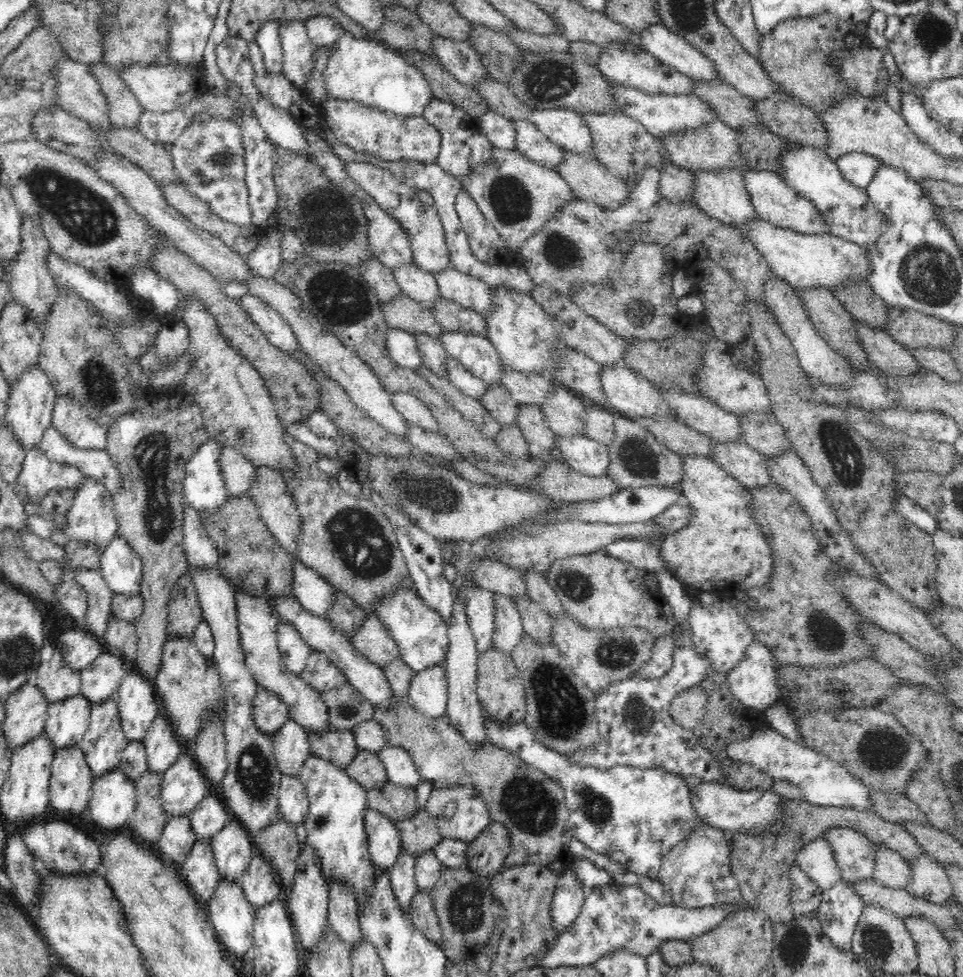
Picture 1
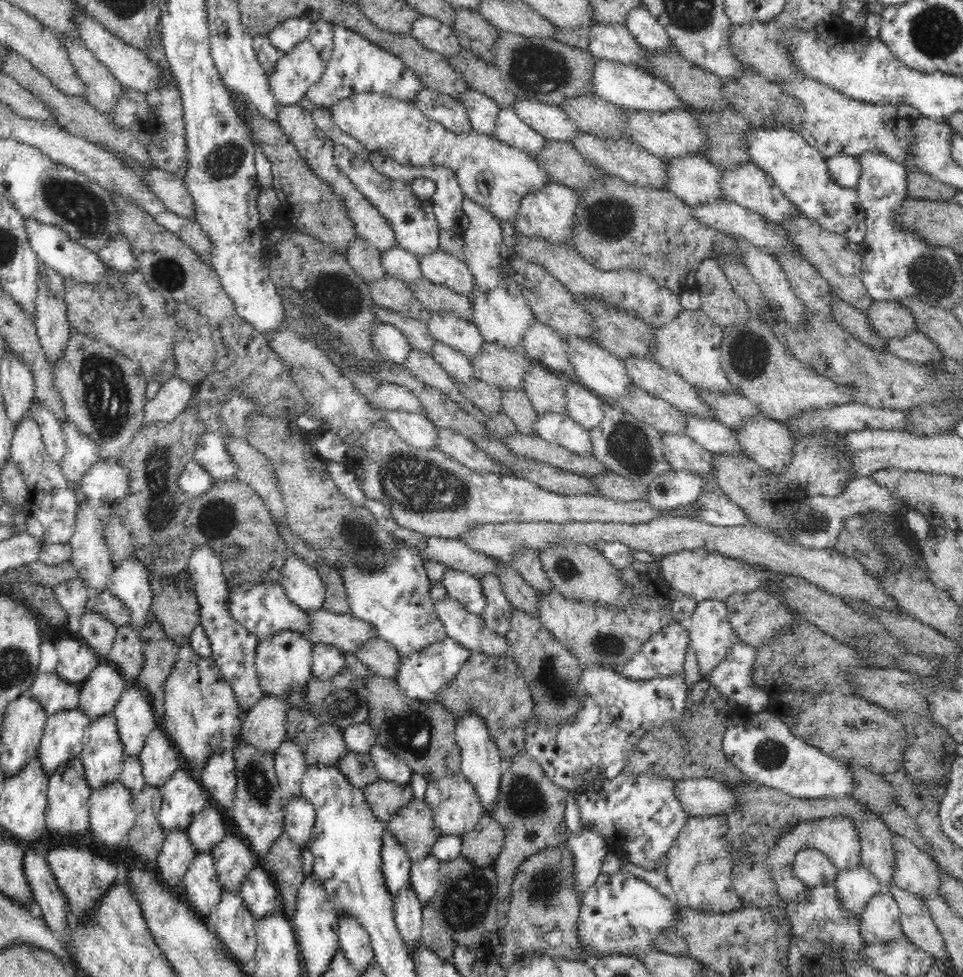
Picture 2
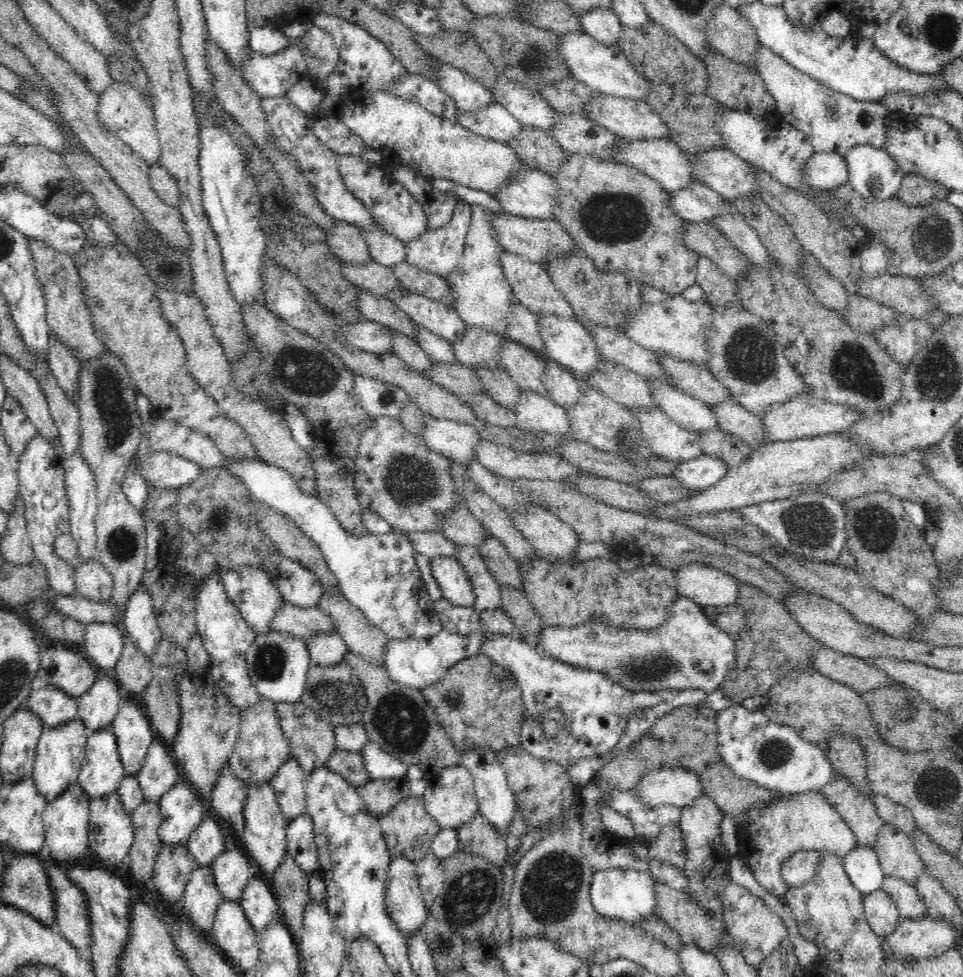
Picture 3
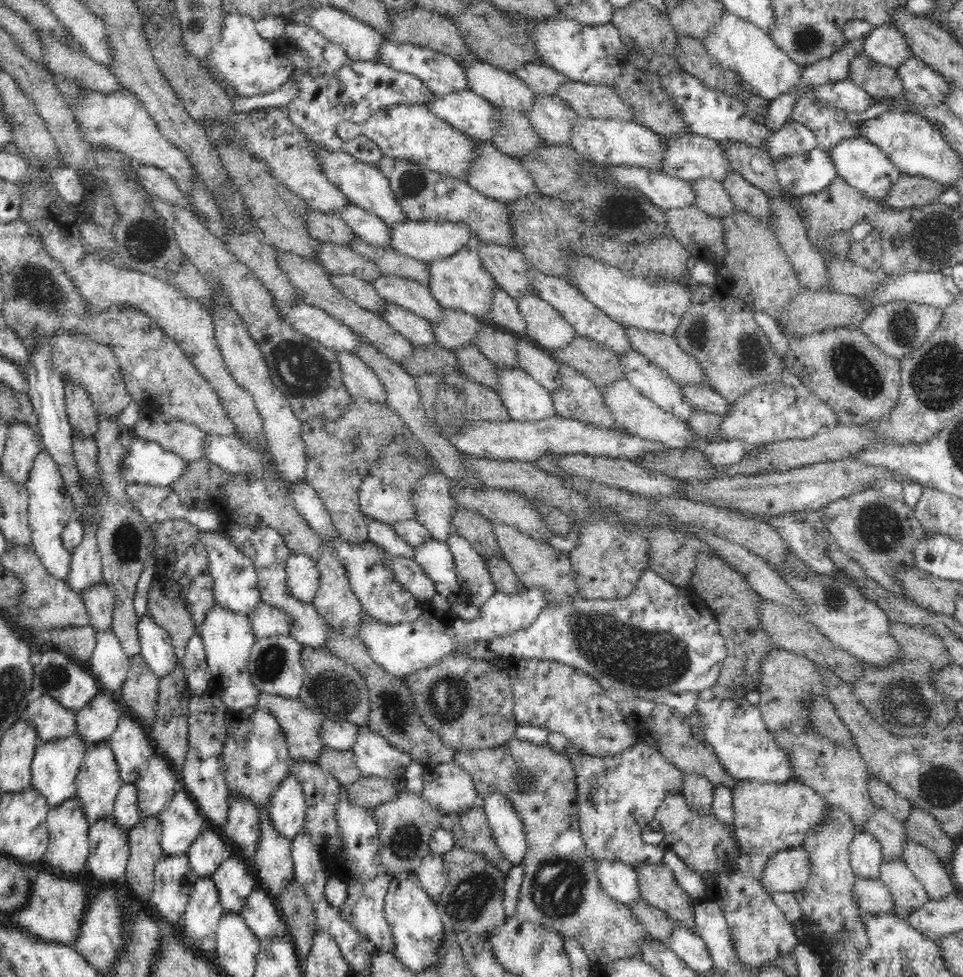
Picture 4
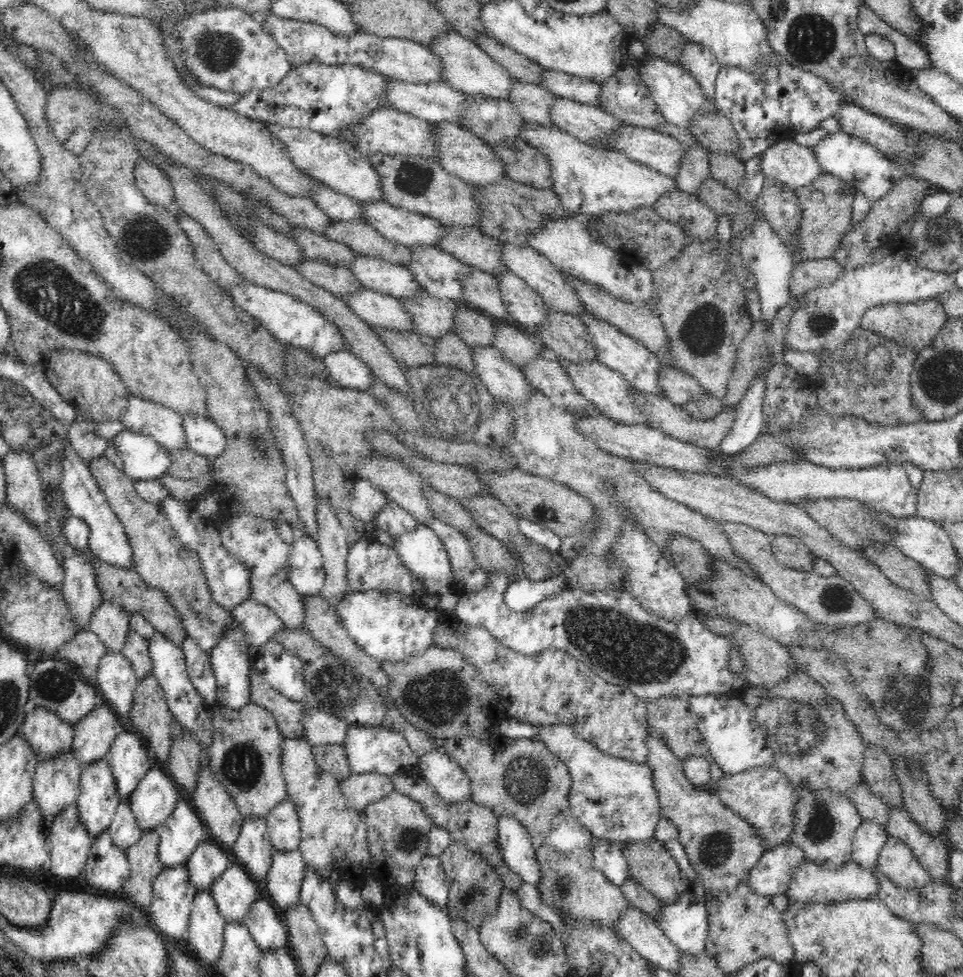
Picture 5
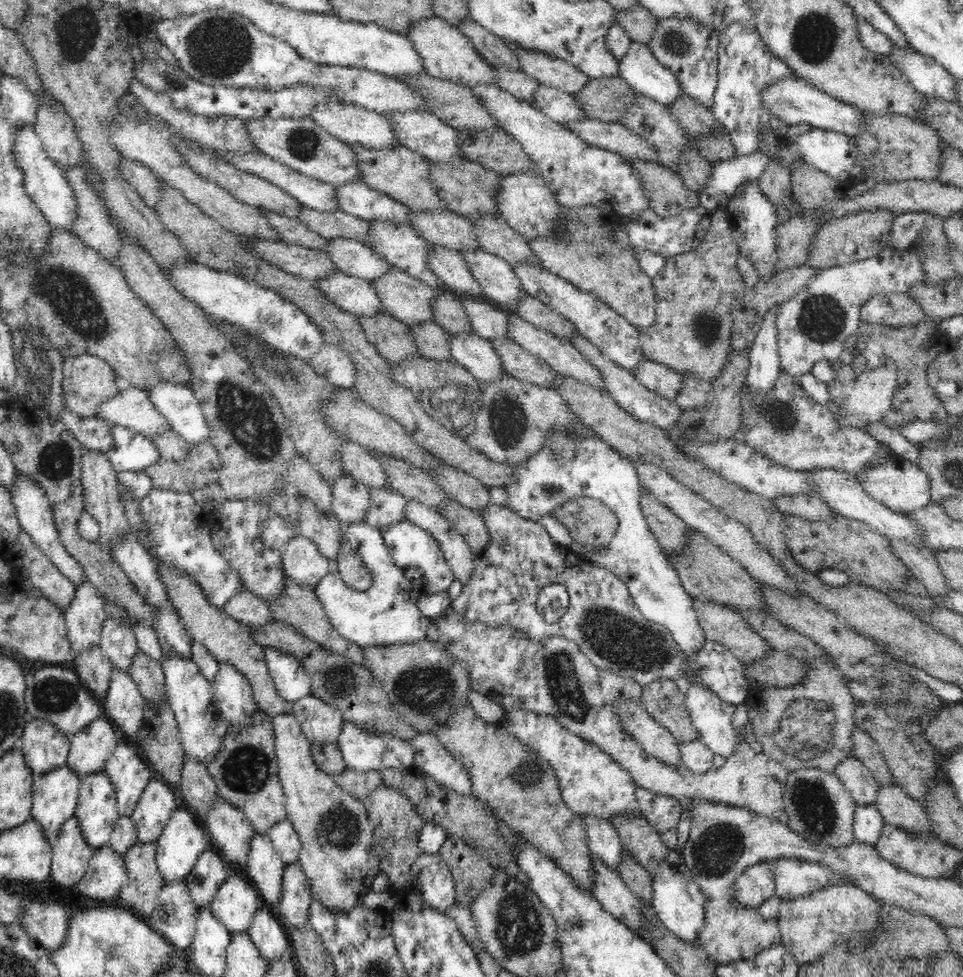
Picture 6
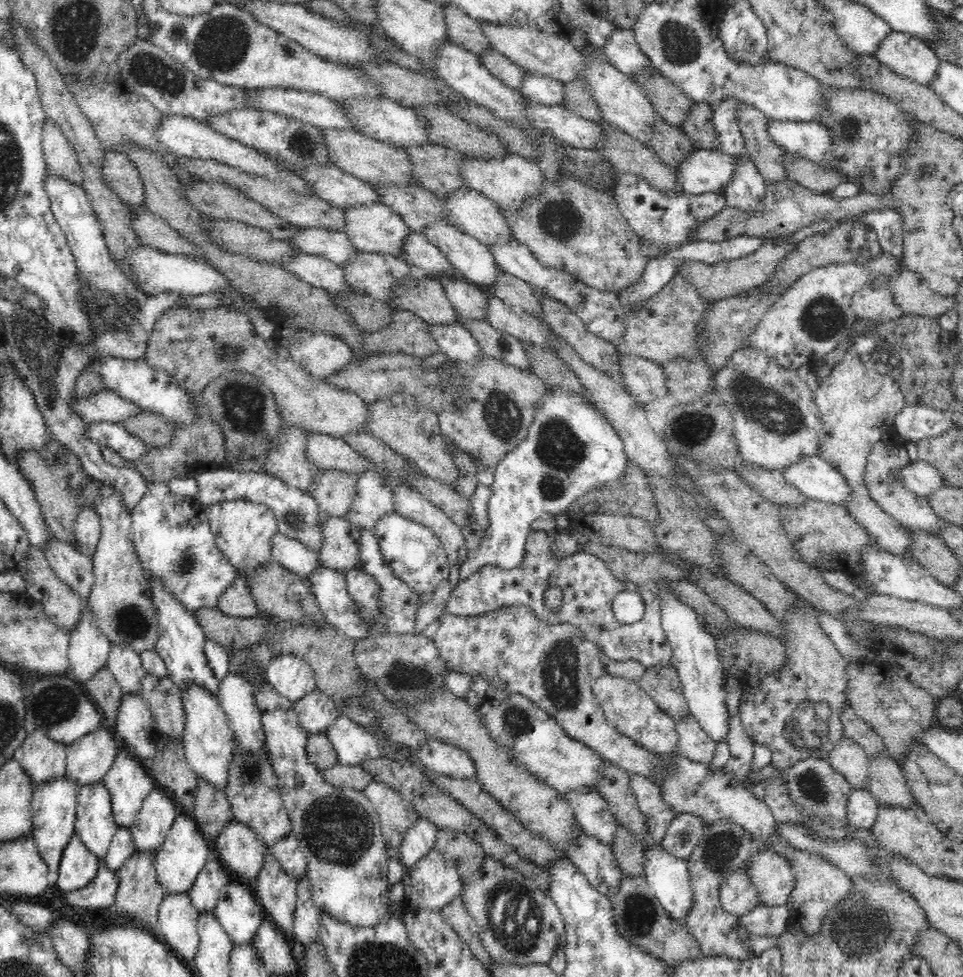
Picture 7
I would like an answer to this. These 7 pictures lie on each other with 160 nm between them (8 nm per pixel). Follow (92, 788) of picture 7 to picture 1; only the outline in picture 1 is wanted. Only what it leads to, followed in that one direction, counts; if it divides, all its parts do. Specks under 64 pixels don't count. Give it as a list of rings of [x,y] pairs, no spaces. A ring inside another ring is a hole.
[[[114,693],[91,707],[89,727],[80,747],[94,777],[116,769],[130,742],[121,725],[118,701],[118,693]]]

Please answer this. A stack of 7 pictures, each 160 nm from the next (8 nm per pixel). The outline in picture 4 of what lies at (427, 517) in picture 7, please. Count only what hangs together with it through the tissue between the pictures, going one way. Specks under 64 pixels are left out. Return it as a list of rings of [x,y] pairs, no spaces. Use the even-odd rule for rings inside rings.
[[[453,533],[448,536],[448,546],[456,565],[458,582],[468,596],[468,602],[482,607],[497,592],[484,558],[463,536]]]

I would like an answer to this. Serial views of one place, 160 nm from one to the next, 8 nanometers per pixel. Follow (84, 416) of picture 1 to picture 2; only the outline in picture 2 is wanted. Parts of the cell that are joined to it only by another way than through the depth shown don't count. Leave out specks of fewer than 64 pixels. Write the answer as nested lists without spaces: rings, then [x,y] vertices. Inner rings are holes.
[[[64,421],[61,427],[67,447],[60,465],[67,483],[76,493],[79,507],[82,501],[88,500],[85,494],[81,494],[81,488],[79,488],[81,480],[84,473],[98,460],[100,445],[94,442],[94,439],[82,434],[82,431],[70,421]]]

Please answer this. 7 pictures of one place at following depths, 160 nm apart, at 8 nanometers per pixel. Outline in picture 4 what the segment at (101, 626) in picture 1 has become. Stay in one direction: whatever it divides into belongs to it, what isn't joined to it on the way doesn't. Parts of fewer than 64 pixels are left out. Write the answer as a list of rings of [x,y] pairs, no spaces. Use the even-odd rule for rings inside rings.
[[[95,632],[96,643],[92,657],[86,662],[88,669],[104,686],[106,693],[113,698],[120,698],[122,686],[130,674],[130,657],[121,646],[115,633]]]

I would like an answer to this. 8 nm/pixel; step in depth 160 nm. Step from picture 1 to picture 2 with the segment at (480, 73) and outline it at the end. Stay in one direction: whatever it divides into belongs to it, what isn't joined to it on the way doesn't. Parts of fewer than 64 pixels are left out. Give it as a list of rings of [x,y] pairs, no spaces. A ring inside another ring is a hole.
[[[418,16],[414,20],[411,34],[426,48],[441,54],[445,58],[456,56],[463,46],[460,44],[452,27],[442,24],[431,16]]]

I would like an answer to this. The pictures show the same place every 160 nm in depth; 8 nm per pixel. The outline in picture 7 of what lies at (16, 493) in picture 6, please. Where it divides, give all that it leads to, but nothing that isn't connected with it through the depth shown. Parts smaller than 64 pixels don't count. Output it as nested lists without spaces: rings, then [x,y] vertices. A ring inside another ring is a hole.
[[[52,532],[48,535],[43,553],[58,578],[76,594],[88,599],[95,581],[91,557],[70,543],[58,540]]]

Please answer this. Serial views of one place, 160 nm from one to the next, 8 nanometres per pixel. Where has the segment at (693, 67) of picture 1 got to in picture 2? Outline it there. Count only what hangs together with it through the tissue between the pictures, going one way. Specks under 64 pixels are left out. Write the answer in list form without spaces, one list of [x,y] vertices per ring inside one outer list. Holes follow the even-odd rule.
[[[644,5],[632,8],[628,12],[626,27],[634,35],[634,38],[649,52],[676,50],[674,44],[670,42],[666,29]]]

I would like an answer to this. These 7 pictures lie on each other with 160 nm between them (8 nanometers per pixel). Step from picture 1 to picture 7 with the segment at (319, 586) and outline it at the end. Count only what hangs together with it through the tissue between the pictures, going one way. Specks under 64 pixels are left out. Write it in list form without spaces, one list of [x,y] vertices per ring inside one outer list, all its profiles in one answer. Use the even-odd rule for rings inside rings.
[[[280,532],[270,540],[270,548],[272,549],[274,562],[300,576],[310,576],[316,570],[316,566],[320,564],[318,554],[310,551],[298,539],[286,536]]]

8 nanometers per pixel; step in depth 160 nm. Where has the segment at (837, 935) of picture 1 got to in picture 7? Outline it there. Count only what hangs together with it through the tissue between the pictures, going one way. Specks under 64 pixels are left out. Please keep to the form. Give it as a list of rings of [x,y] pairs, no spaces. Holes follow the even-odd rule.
[[[858,788],[850,792],[847,804],[847,822],[856,830],[872,830],[878,818],[880,805],[868,788]]]

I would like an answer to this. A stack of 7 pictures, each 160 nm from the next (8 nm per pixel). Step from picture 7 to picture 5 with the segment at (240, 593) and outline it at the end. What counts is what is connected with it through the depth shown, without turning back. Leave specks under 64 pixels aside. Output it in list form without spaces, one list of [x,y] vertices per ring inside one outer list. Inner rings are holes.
[[[246,599],[235,610],[232,610],[233,621],[242,629],[253,649],[260,648],[275,638],[285,628],[283,621],[269,607]]]

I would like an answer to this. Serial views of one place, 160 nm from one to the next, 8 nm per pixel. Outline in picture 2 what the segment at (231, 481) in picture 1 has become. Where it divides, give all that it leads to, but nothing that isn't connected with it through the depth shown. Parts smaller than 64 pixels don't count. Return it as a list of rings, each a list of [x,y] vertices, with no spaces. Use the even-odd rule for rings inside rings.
[[[207,431],[200,436],[198,448],[194,452],[194,460],[212,475],[216,483],[236,478],[238,465],[228,453],[226,439],[220,433]]]

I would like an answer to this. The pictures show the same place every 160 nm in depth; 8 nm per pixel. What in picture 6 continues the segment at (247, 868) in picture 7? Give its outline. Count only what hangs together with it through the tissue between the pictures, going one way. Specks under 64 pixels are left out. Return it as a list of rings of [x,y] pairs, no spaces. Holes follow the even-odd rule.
[[[220,796],[208,809],[208,814],[203,822],[203,826],[211,838],[212,847],[220,853],[220,856],[226,860],[226,862],[237,862],[241,866],[245,865],[255,830],[252,828],[251,822],[247,820],[242,810]]]

